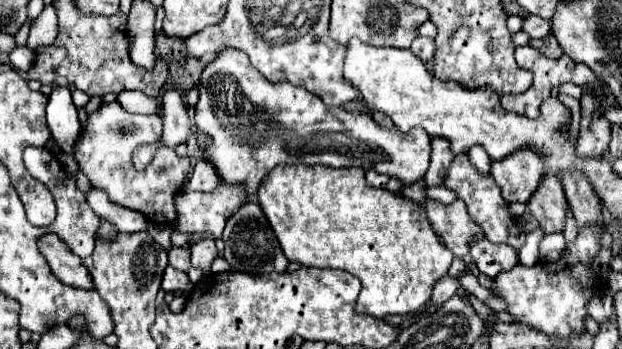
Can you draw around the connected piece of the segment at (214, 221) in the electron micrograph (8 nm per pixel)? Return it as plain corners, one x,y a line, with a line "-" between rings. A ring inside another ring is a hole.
220,185
210,193
198,193
198,191
178,191
174,205
178,211
178,223
174,225
174,231
178,233
190,233
190,235
212,235
212,237
220,237
222,235
222,227
224,227
224,219
228,219
234,211
238,211
238,207
244,203
246,197
246,189
238,187
238,185

